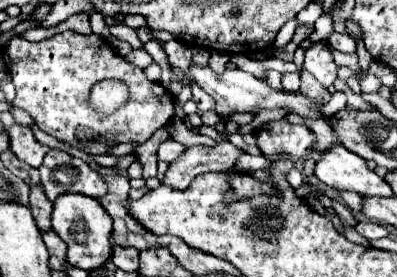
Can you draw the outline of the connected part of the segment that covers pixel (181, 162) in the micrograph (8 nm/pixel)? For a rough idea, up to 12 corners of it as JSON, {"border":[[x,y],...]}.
{"border":[[232,142],[186,148],[162,184],[186,190],[200,174],[232,170]]}

